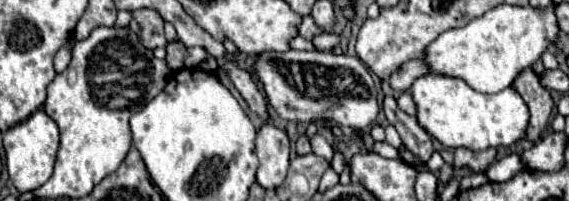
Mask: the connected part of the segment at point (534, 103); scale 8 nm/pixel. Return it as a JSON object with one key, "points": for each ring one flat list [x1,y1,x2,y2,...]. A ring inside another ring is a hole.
{"points":[[533,69,521,71,519,77,513,81,513,89,529,105,531,119,527,127,527,139,535,143,541,139,541,133,547,127,547,121,553,111,553,99,549,91,539,83,539,77,533,73]]}

